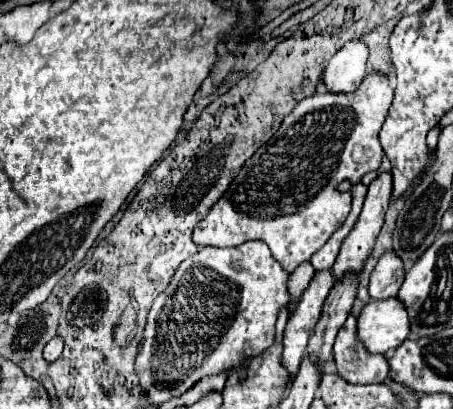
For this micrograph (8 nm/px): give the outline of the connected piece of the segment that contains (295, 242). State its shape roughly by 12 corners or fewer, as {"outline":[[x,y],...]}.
{"outline":[[390,77],[310,95],[194,227],[286,273],[382,165]]}

